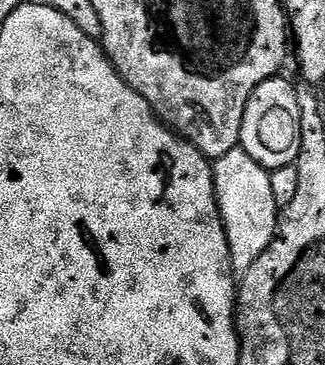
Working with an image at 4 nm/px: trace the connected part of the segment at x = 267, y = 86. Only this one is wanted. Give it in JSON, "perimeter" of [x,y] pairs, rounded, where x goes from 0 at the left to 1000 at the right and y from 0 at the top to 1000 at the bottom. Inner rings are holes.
{"perimeter":[[[877,208],[828,211],[763,271],[763,293],[751,293],[751,348],[738,359],[738,405],[763,414],[788,447],[800,447],[822,468],[858,463],[877,452],[908,449],[923,414],[923,282],[908,225],[877,222]]]}

